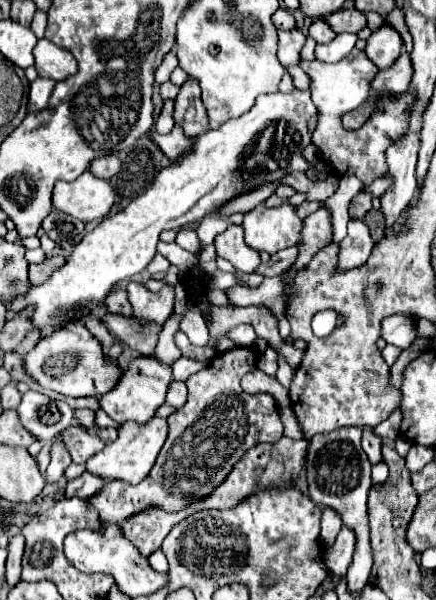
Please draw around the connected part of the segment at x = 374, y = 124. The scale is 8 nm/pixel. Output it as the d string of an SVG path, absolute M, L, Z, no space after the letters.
M353 48L343 60L337 64L325 64L319 60L305 62L301 60L299 66L305 70L305 74L311 78L311 98L319 110L319 124L317 130L313 132L313 142L319 146L323 160L333 168L335 174L353 174L361 178L367 186L383 176L387 172L385 164L385 150L387 144L395 142L401 134L407 132L409 128L409 112L407 108L411 106L411 96L403 92L397 98L381 98L377 102L375 112L371 114L371 120L359 128L359 130L343 130L339 124L339 114L345 114L349 110L355 110L369 98L369 86L373 76L377 74L377 66L367 60L363 50Z

